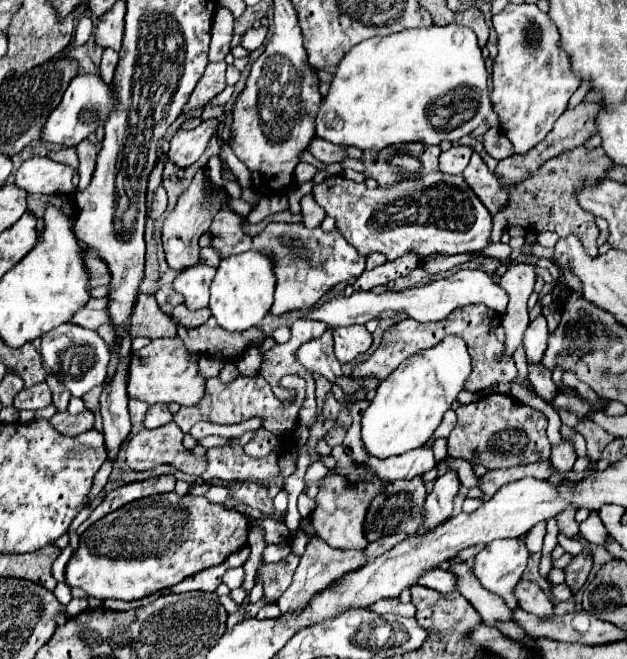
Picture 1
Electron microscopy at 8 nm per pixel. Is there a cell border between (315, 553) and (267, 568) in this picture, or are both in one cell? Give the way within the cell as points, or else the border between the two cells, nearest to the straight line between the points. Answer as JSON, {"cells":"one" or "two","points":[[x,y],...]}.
{"cells":"two","points":[[276,602],[277,599],[289,588],[290,582],[292,582],[295,571],[299,566],[300,556]]}

